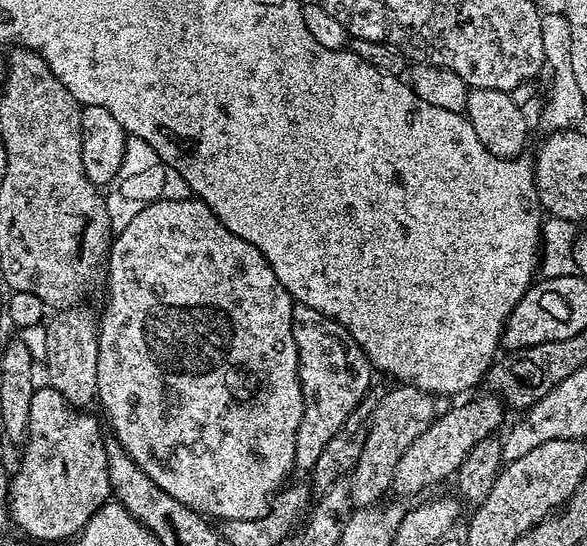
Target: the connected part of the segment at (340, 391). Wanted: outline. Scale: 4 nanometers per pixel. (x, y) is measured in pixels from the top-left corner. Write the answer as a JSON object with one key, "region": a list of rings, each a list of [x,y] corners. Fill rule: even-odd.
{"region":[[[295,303],[293,309],[293,341],[297,341],[299,380],[303,394],[303,416],[297,429],[295,471],[309,473],[321,457],[321,449],[332,439],[333,433],[345,425],[345,417],[357,409],[357,405],[372,390],[373,368],[367,355],[353,341],[349,329],[345,329],[333,317],[309,309],[309,305]]]}

